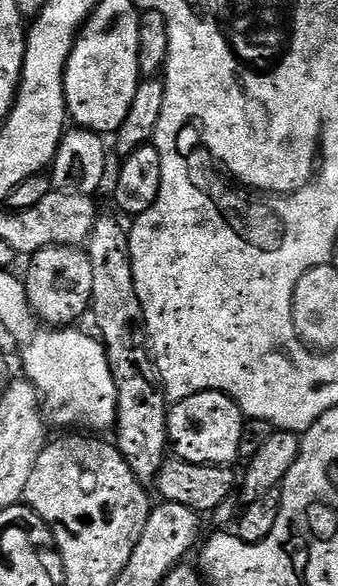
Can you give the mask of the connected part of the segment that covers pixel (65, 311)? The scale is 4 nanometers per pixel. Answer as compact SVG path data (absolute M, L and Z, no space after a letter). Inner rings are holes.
M49 246L32 256L30 271L24 274L31 311L39 323L50 328L70 328L92 306L92 260L77 246Z

